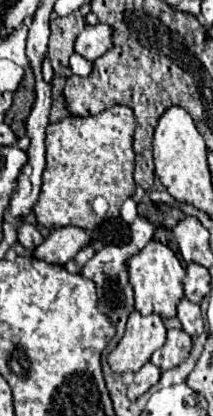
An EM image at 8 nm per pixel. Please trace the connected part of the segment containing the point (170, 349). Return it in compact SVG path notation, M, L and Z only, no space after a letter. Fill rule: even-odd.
M170 329L166 343L152 353L150 363L156 365L160 371L172 369L188 359L192 349L192 339L182 329Z

